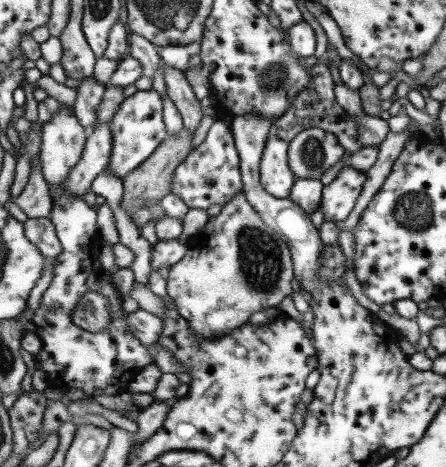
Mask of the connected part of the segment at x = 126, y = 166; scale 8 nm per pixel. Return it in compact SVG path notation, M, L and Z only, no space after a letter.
M156 90L136 91L133 95L126 97L116 116L109 122L114 135L114 148L112 148L108 167L115 172L116 176L124 180L125 176L139 168L166 140L168 132L162 112L164 112L164 103Z

